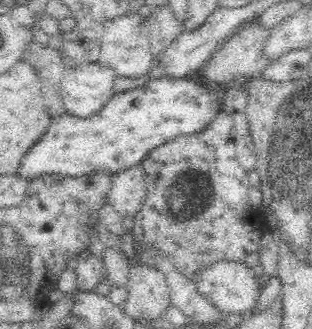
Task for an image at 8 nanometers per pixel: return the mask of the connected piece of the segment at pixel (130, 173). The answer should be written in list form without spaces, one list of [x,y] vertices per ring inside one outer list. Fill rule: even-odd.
[[[140,164],[112,174],[108,203],[122,217],[134,217],[146,203],[147,183]]]

